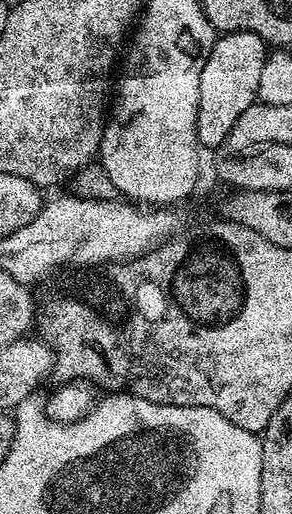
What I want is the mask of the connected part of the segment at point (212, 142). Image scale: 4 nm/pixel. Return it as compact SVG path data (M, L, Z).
M226 31L217 38L212 40L209 56L203 65L203 77L199 77L197 142L202 148L210 149L220 147L235 121L258 102L259 76L267 54L265 40L250 31Z

